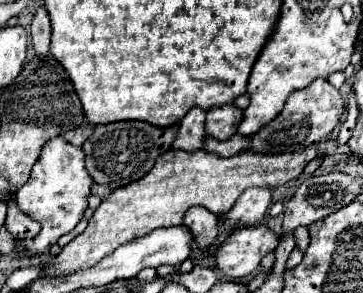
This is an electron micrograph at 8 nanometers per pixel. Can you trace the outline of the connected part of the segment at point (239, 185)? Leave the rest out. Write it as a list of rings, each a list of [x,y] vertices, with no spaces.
[[[311,145],[307,151],[283,153],[283,155],[255,155],[255,153],[239,153],[233,157],[217,157],[207,151],[179,151],[171,149],[159,155],[153,169],[141,177],[139,181],[129,183],[127,187],[113,189],[107,199],[93,211],[87,229],[77,235],[71,243],[67,243],[59,255],[49,257],[47,263],[41,265],[43,277],[65,277],[75,271],[93,267],[103,257],[111,255],[123,243],[131,243],[143,235],[149,235],[157,227],[181,225],[183,213],[193,205],[203,205],[215,215],[227,213],[239,195],[247,187],[279,187],[287,181],[295,179],[303,167],[317,155],[317,147]]]

